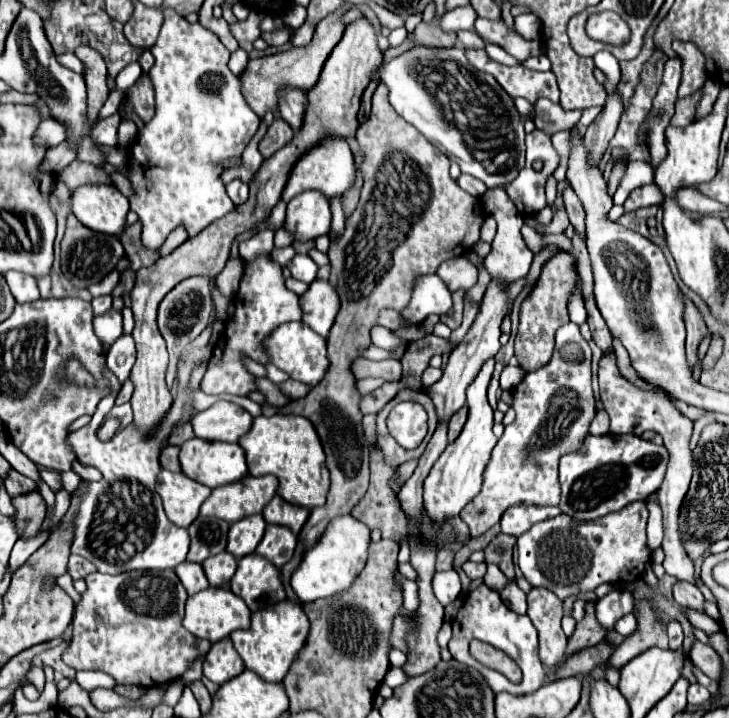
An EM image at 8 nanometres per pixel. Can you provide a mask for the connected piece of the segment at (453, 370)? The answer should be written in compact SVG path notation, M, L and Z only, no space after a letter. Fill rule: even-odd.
M492 280L484 292L484 298L480 302L480 310L476 314L476 320L474 324L470 326L468 334L462 338L462 342L456 344L456 348L452 350L446 366L444 366L444 374L442 378L432 384L428 388L428 396L432 398L434 406L436 406L436 414L438 414L438 422L448 422L458 410L460 406L466 404L466 388L468 384L476 378L476 374L480 372L484 360L496 356L496 352L500 350L500 324L502 324L502 318L506 316L508 312L508 294L506 294L506 284L502 280Z

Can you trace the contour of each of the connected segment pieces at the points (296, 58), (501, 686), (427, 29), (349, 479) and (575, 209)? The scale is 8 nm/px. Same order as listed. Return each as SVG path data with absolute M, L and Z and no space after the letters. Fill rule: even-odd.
M338 8L336 12L332 12L332 16L324 18L316 30L314 30L314 38L308 46L304 48L290 48L286 52L278 52L272 56L262 56L262 58L252 58L248 60L246 70L238 76L242 82L242 96L248 102L248 106L262 118L266 114L266 110L276 110L278 108L278 92L286 86L298 88L298 90L310 90L316 82L318 76L322 72L322 66L326 62L326 58L330 56L332 48L342 40L344 28L346 24L342 22L342 16L348 12L348 8Z
M480 584L472 594L468 594L468 596L464 598L464 604L462 604L460 612L458 612L456 618L452 620L452 640L450 640L450 644L448 644L448 650L450 650L450 654L452 654L458 662L462 662L462 664L466 664L466 666L470 666L470 668L476 668L476 670L484 676L486 684L488 684L496 694L498 694L498 692L512 692L514 696L532 694L532 692L536 692L536 690L544 684L544 680L546 680L546 670L542 668L540 658L536 656L536 652L538 652L538 634L536 634L534 624L530 622L528 616L520 616L520 614L508 610L506 604L500 600L500 594L498 594L496 590L492 590L492 588L488 588L486 584ZM472 640L486 642L486 644L502 650L504 654L508 654L508 656L520 666L520 670L522 670L522 674L524 674L522 682L520 682L520 684L510 684L510 680L508 680L504 674L500 674L500 672L496 672L496 670L482 668L482 664L478 664L478 662L470 656L470 652L468 652L468 644L470 644Z
M436 16L430 24L420 22L412 34L408 34L414 44L418 46L428 46L428 48L452 48L456 44L456 34L454 32L444 32L440 28L440 18Z
M380 84L372 96L372 114L366 124L362 124L356 132L356 140L360 144L360 152L364 156L360 164L360 172L364 178L362 194L358 208L354 214L346 220L346 230L338 242L330 244L330 264L332 264L332 274L330 274L330 284L338 292L340 298L340 312L336 316L336 322L328 334L326 340L326 350L328 350L328 360L330 366L322 378L322 382L310 390L308 396L302 400L292 400L288 406L284 406L280 412L282 414L298 414L308 418L326 452L326 468L330 472L330 490L324 506L312 508L300 538L304 548L310 548L310 544L316 544L320 538L320 532L328 526L328 520L336 516L350 514L352 506L364 496L368 488L368 444L362 436L362 412L358 408L360 404L360 394L354 386L354 376L350 372L350 364L354 358L358 358L358 352L368 346L368 332L376 324L376 316L382 308L394 308L402 310L408 304L412 284L416 276L422 274L434 274L436 268L454 256L462 256L470 252L470 248L480 240L480 226L484 222L484 210L480 210L478 198L468 196L448 174L450 162L436 146L432 146L412 124L408 124L402 116L396 114L396 110L388 102L388 88Z
M572 188L564 190L564 204L566 204L566 212L570 216L570 222L574 226L574 230L578 232L578 236L584 240L586 238L586 228L584 228L584 208L576 196L576 192L572 192Z

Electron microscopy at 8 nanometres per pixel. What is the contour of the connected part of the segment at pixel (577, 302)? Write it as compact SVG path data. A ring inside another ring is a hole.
M574 290L574 294L570 296L568 314L570 314L570 322L574 322L574 324L586 322L586 308L584 308L584 300L582 300L582 292Z

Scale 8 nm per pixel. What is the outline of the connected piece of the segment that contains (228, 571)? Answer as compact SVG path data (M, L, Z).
M220 552L216 556L208 556L202 562L210 586L222 586L222 588L228 588L230 578L236 572L236 564L238 564L238 560L230 552Z

